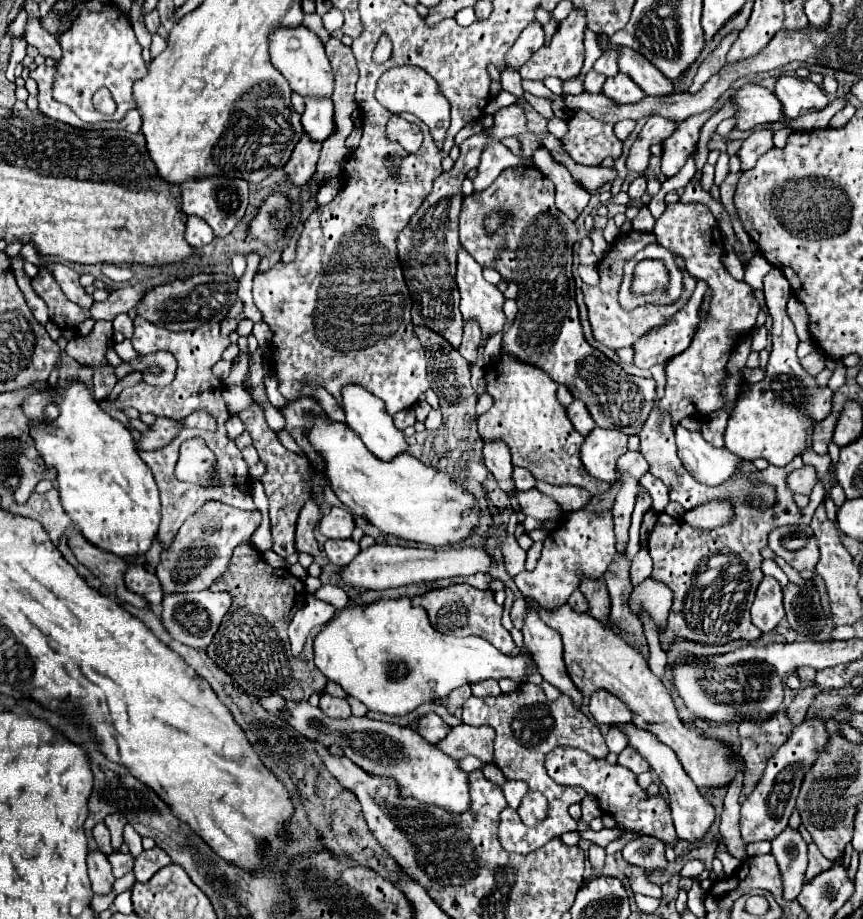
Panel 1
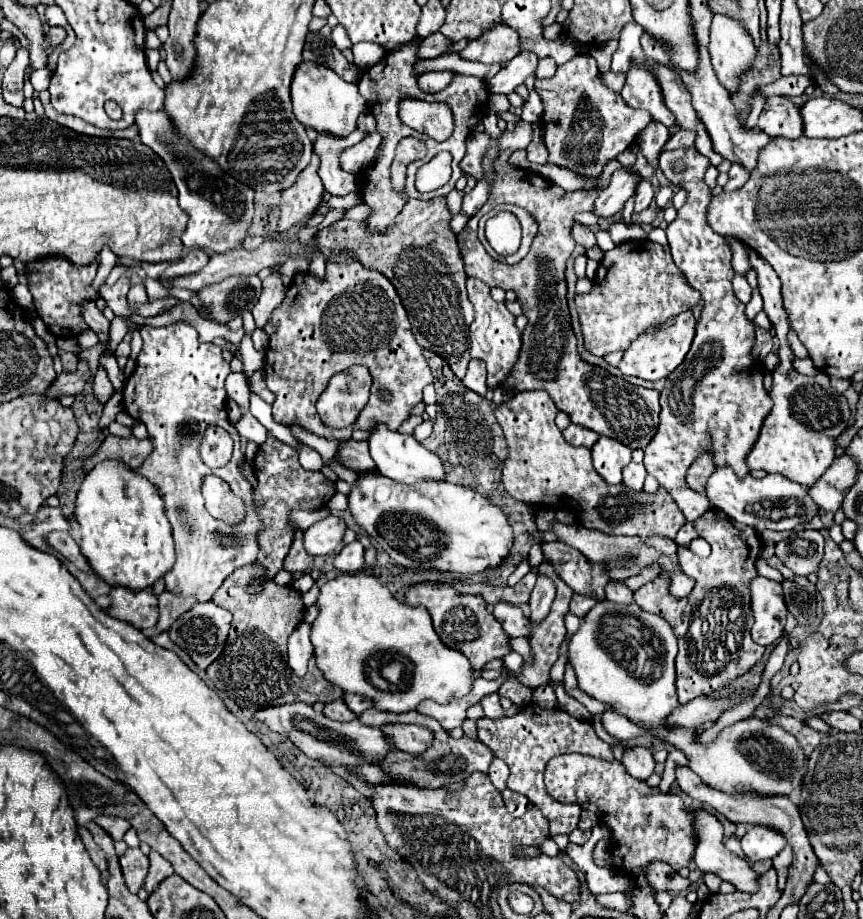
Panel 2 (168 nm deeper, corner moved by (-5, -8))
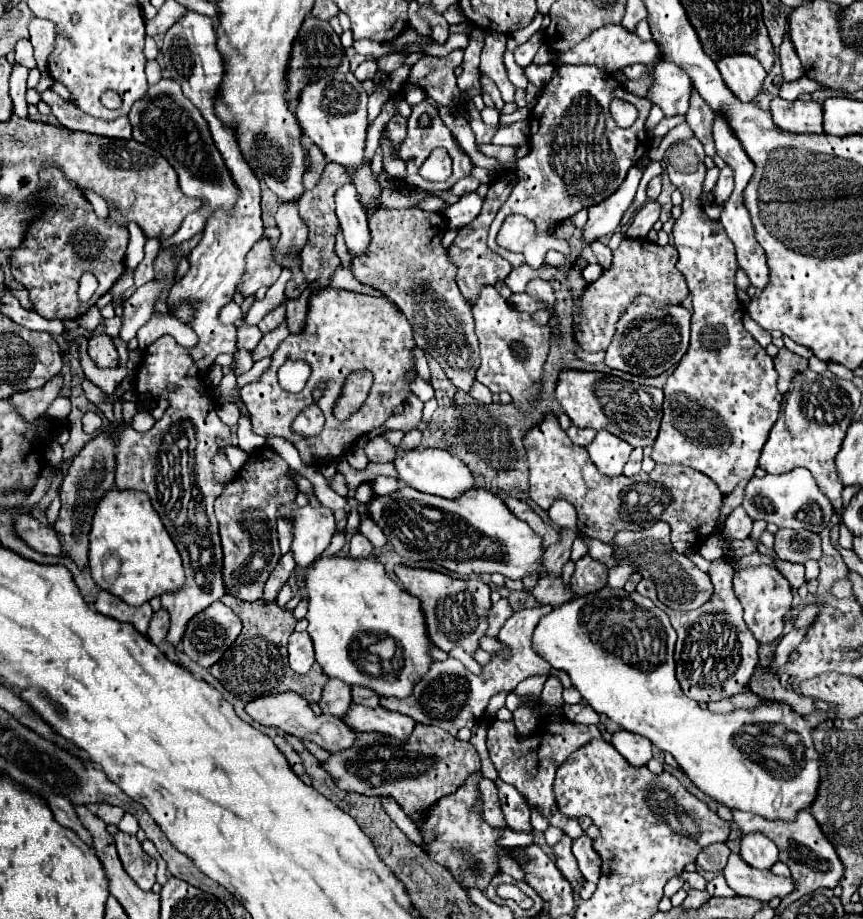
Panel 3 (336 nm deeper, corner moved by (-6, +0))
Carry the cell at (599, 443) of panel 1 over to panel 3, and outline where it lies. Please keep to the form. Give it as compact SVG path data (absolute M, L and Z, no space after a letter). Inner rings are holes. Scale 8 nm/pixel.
M599 431L587 451L603 475L621 475L633 447L609 431Z

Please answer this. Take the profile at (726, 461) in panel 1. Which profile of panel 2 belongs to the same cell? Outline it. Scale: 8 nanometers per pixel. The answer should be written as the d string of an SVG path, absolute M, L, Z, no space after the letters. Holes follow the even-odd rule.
M722 467L716 469L708 479L706 491L716 509L724 511L742 525L754 527L756 531L794 531L800 525L808 525L818 513L818 505L808 495L808 487L802 487L800 483L794 483L782 475L766 475L764 479L754 479L748 475L746 479L738 479L730 467Z

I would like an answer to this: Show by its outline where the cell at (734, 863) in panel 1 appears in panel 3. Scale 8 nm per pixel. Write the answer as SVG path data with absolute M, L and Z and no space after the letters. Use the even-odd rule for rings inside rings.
M717 875L713 881L709 881L707 883L707 891L709 891L709 895L719 895L719 897L731 897L731 895L735 895L733 889L727 885L727 881L725 881L723 875Z

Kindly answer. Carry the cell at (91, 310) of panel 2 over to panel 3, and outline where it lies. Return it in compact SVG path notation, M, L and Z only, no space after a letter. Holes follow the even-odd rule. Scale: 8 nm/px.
M105 321L99 323L97 329L93 329L89 337L89 355L99 367L117 367L117 347L113 339L105 333Z

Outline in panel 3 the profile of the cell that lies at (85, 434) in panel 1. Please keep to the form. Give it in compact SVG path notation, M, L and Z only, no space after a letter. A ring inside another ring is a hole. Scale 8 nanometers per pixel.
M111 489L97 503L89 533L89 569L101 589L115 593L131 605L141 605L163 591L175 591L185 579L181 555L173 539L151 507L149 495L137 489ZM107 561L117 561L117 571L107 573Z

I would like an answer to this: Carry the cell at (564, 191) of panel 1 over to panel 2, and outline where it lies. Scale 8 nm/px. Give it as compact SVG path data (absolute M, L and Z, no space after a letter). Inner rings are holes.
M574 223L572 235L574 235L576 243L578 243L578 245L582 245L584 249L592 249L592 247L596 247L596 245L598 245L598 243L596 243L596 237L594 237L594 233L592 233L588 227L584 227L584 225L578 225L578 223Z

